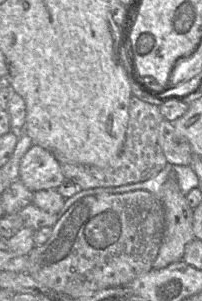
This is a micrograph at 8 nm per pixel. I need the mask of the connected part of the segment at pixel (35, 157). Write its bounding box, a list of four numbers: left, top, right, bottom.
[18,145,66,193]

